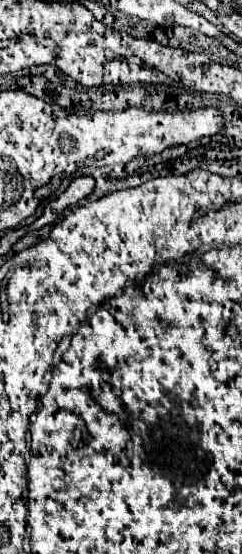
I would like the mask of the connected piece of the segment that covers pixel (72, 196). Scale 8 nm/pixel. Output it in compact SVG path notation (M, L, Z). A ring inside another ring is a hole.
M91 176L75 178L75 180L69 184L69 188L67 188L57 200L53 200L49 206L51 206L51 210L53 210L55 214L61 214L65 208L75 206L79 200L87 198L87 196L93 192L93 188L95 188L95 180L93 180Z

